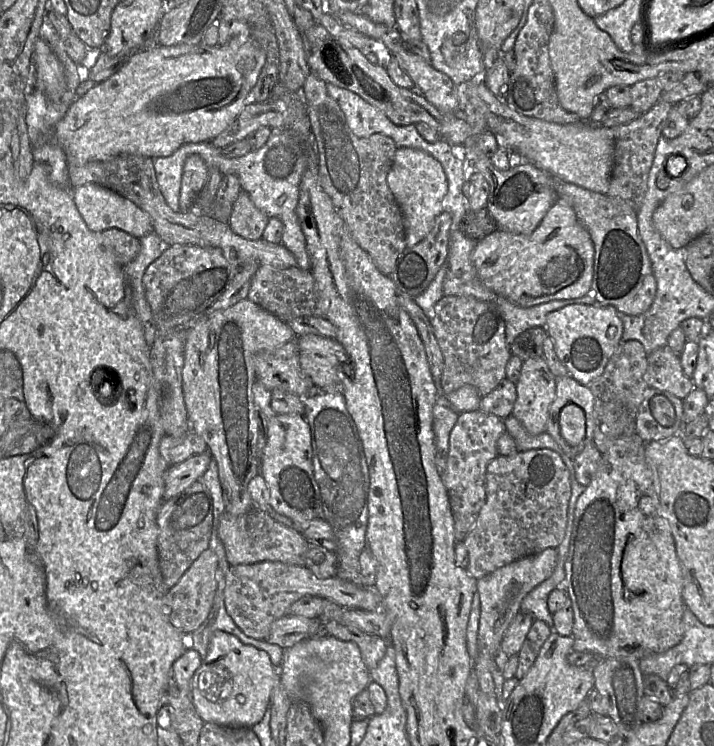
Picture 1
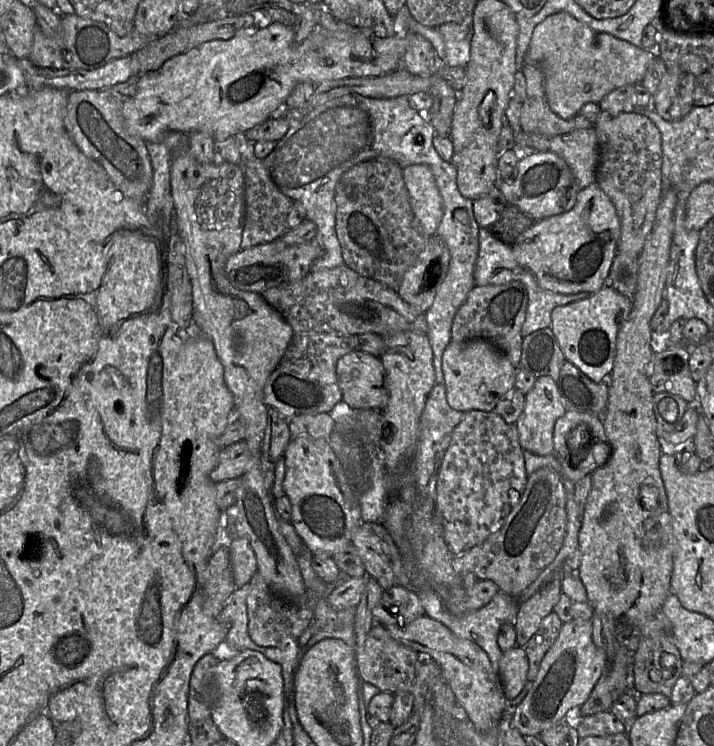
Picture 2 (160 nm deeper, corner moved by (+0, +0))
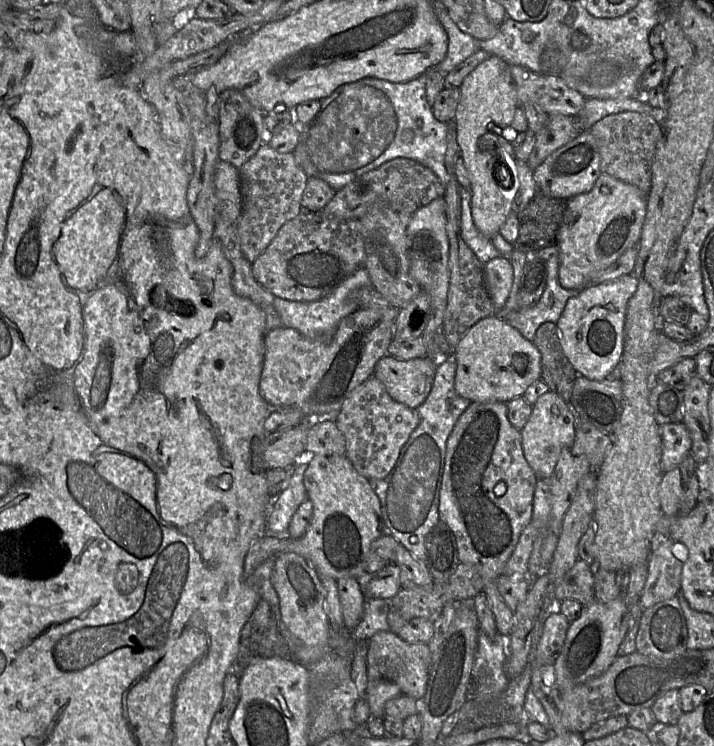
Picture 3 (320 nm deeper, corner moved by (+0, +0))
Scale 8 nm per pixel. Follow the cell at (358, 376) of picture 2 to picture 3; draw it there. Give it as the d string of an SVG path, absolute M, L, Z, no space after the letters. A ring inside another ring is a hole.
M385 355L377 362L373 376L384 384L393 400L417 409L431 391L436 369L431 357L400 360Z

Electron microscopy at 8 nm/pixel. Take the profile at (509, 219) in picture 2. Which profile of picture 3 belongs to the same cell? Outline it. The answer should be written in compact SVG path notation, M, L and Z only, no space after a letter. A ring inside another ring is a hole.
M537 191L517 214L519 231L513 249L528 252L556 245L566 202L548 192Z

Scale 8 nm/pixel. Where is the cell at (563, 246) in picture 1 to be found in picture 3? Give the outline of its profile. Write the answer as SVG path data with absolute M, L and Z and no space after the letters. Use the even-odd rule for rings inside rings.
M602 173L591 190L566 202L556 246L559 249L558 279L565 289L583 289L628 248L637 245L646 215L648 193L637 186Z

